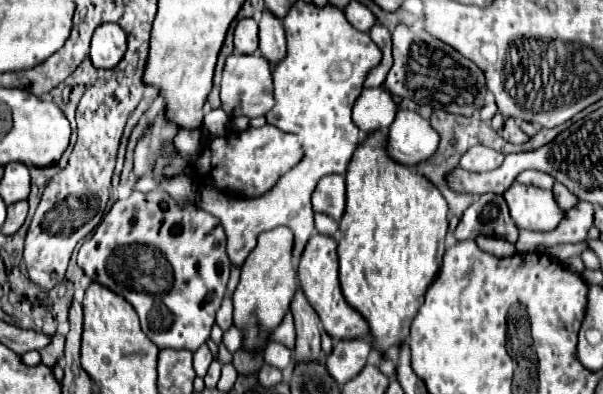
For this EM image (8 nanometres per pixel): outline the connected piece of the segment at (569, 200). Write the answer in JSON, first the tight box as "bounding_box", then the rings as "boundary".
{"bounding_box":[553,182,577,210],"boundary":[[[555,182],[555,186],[553,186],[553,196],[555,196],[555,202],[557,202],[557,206],[561,208],[561,210],[569,210],[569,208],[573,208],[575,204],[577,204],[577,198],[575,198],[575,194],[571,194],[563,184],[559,184],[559,182]]]}

